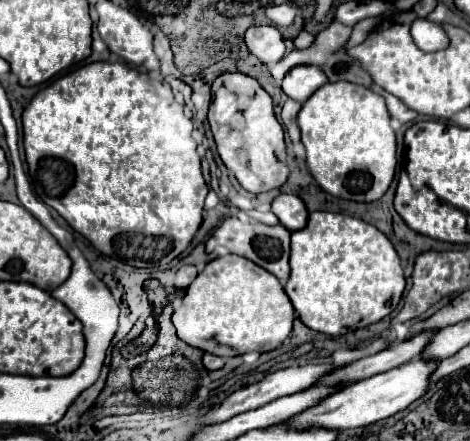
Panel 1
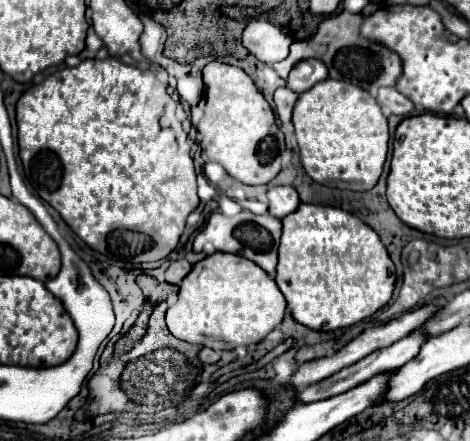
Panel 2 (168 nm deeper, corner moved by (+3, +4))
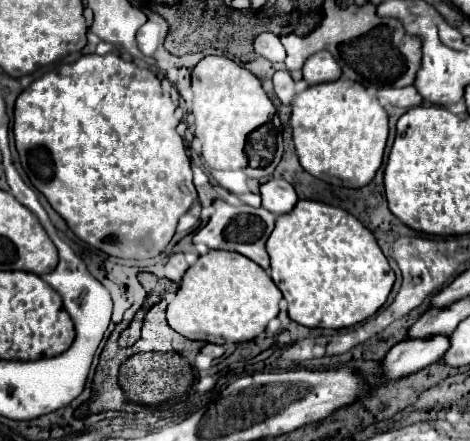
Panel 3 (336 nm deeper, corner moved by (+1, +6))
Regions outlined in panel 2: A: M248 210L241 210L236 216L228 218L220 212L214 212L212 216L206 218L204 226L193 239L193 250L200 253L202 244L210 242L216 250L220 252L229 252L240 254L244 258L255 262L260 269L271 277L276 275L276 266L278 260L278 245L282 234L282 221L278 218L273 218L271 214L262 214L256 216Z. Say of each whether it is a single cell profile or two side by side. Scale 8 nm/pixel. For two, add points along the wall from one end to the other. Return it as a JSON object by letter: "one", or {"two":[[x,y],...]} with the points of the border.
{"A":"one"}

